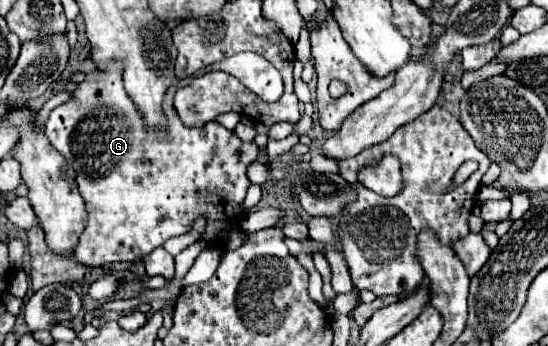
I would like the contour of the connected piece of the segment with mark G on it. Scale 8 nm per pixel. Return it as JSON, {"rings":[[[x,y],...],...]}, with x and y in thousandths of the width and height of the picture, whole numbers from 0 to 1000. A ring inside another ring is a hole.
{"rings":[[[201,176],[190,199],[175,194],[131,263],[131,280],[120,298],[106,303],[84,350],[84,390],[91,413],[120,454],[131,483],[142,483],[142,540],[161,610],[157,662],[135,714],[139,749],[161,772],[259,749],[285,714],[296,714],[310,685],[350,668],[361,627],[376,627],[376,668],[365,691],[376,697],[380,714],[409,725],[416,679],[423,668],[442,668],[438,639],[445,627],[445,610],[438,592],[445,587],[449,552],[456,540],[449,483],[471,454],[471,419],[464,408],[434,402],[427,379],[416,379],[394,350],[383,350],[369,367],[339,367],[328,350],[314,303],[314,280],[321,257],[343,246],[354,223],[332,228],[321,246],[307,251],[296,292],[303,338],[296,361],[299,390],[288,390],[266,361],[252,309],[226,263],[223,205],[226,194],[219,176]]]}

